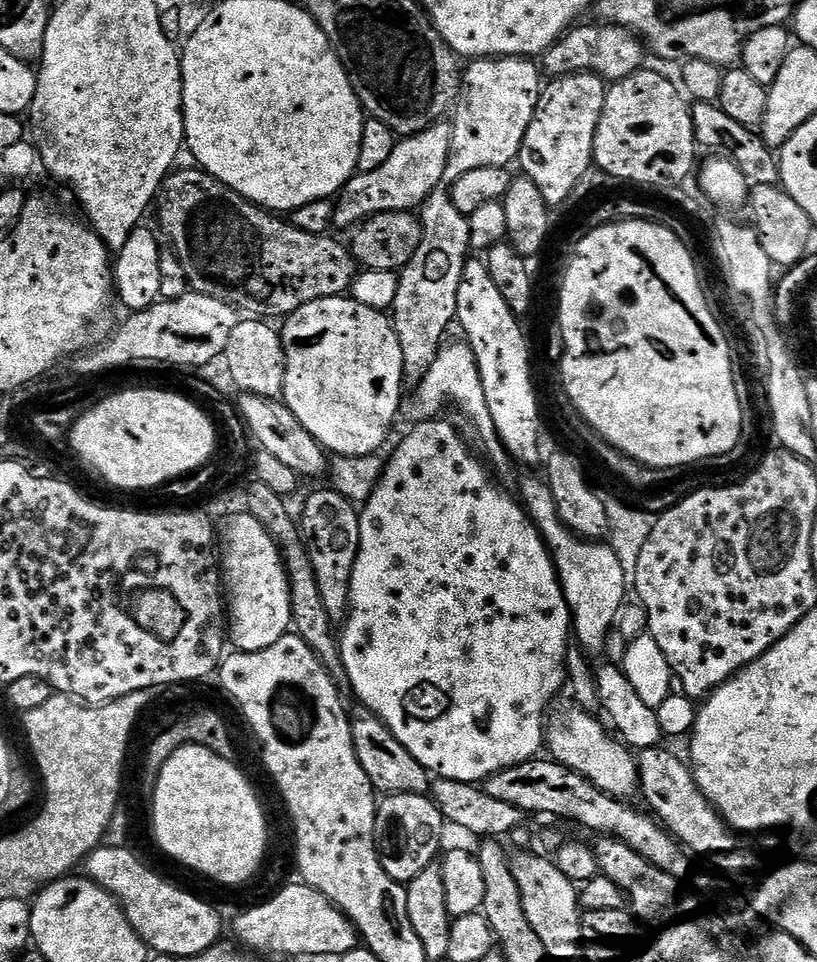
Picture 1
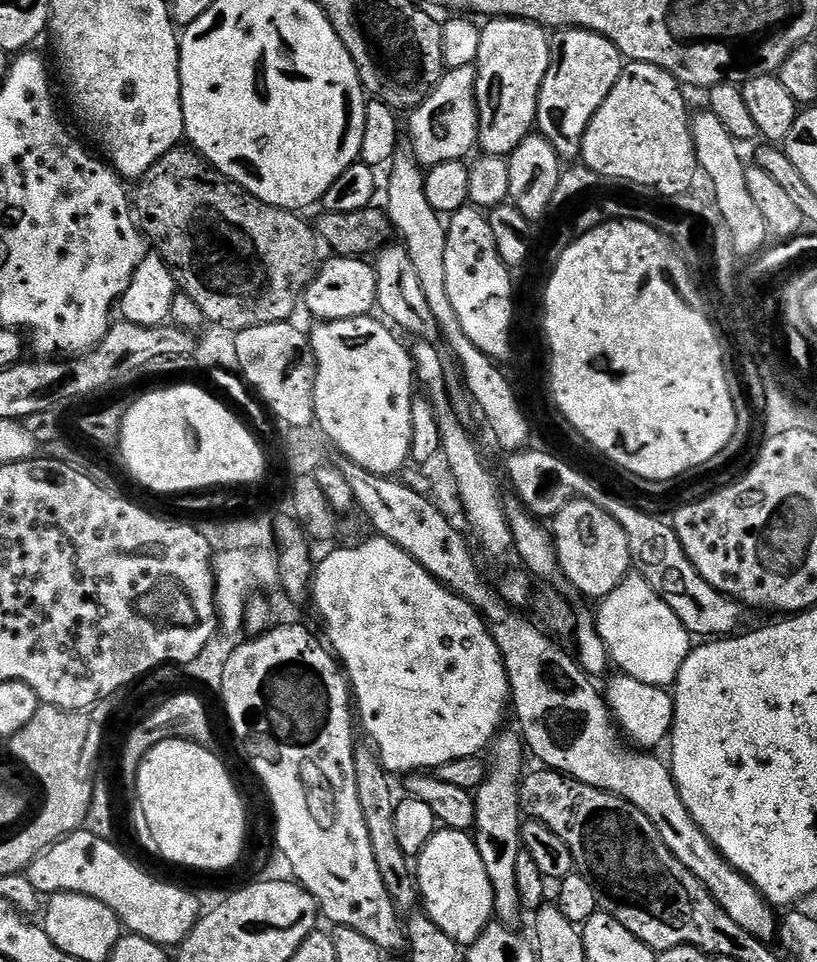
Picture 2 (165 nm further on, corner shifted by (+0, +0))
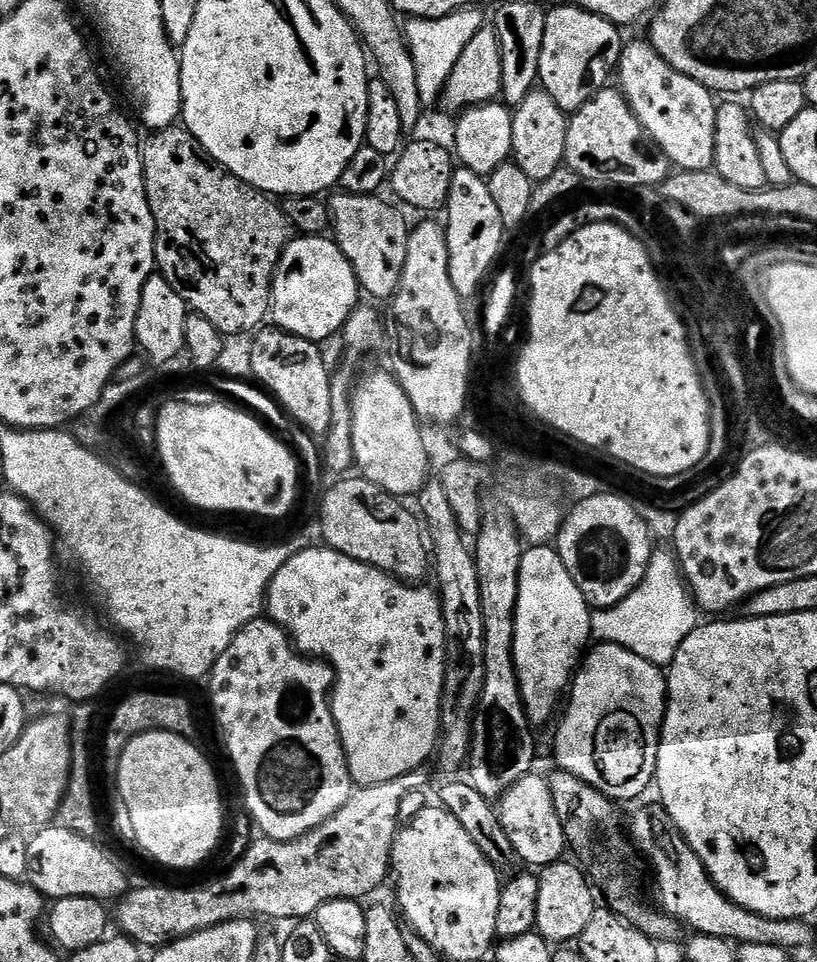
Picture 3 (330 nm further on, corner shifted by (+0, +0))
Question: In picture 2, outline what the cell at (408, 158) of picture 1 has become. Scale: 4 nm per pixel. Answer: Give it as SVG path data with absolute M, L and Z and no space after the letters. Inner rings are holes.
M473 65L449 68L433 86L432 93L406 120L406 140L416 161L425 169L451 160L464 160L471 148L477 147L476 70Z

